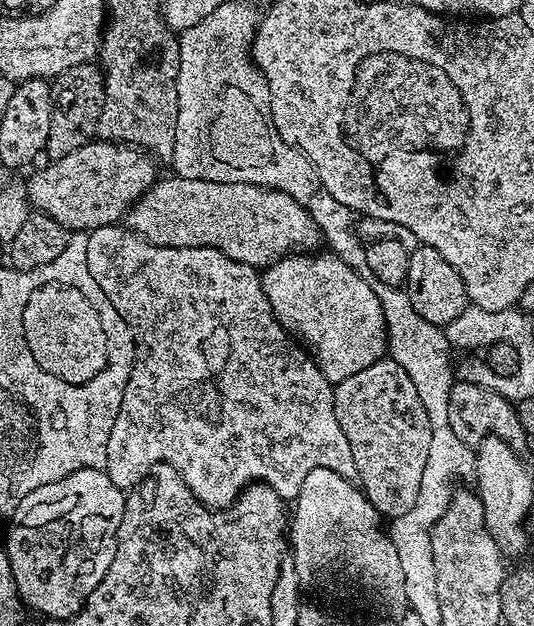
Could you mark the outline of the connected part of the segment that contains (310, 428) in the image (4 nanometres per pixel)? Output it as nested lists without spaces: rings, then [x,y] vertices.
[[[96,230],[87,237],[89,274],[93,274],[93,279],[97,282],[99,295],[111,310],[125,318],[135,336],[135,365],[131,367],[129,382],[121,398],[121,410],[117,414],[117,422],[113,424],[113,434],[107,447],[105,471],[113,486],[130,490],[151,473],[153,466],[168,464],[181,474],[181,478],[185,478],[189,490],[193,490],[193,494],[205,507],[222,510],[234,503],[251,484],[267,484],[277,490],[284,502],[294,501],[301,486],[305,486],[307,475],[318,468],[333,470],[333,474],[341,474],[341,478],[352,482],[358,481],[357,466],[353,466],[353,450],[349,450],[349,442],[341,430],[341,422],[337,422],[335,389],[327,381],[319,365],[292,339],[273,314],[273,306],[269,306],[269,298],[265,298],[262,275],[256,268],[229,258],[216,248],[166,248],[140,242],[130,231],[115,231],[119,230]]]

